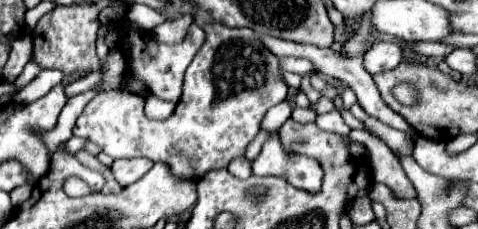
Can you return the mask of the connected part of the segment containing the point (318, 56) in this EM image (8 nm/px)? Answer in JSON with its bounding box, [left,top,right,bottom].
[260,35,412,137]

